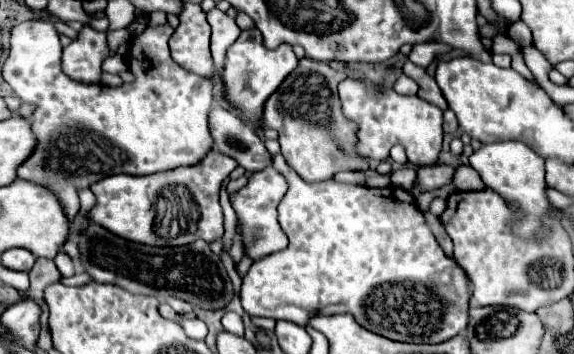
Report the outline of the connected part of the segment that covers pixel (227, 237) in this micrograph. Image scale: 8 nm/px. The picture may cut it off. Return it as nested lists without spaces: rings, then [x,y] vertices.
[[[226,186],[221,187],[220,189],[220,204],[223,209],[224,214],[224,235],[222,237],[222,253],[230,250],[232,243],[233,243],[233,237],[236,233],[236,223],[237,223],[237,217],[235,214],[234,209],[231,206],[231,203],[229,201],[229,196],[226,191]]]

